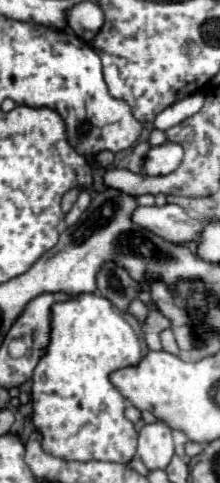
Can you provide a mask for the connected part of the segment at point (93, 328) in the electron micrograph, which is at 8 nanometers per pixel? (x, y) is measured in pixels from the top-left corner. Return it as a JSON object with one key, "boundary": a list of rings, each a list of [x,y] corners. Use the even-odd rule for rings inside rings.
{"boundary":[[[80,294],[68,302],[52,306],[52,342],[48,354],[38,362],[32,376],[32,424],[42,434],[42,448],[66,462],[118,462],[130,464],[136,454],[138,432],[124,416],[126,400],[116,390],[110,374],[116,370],[138,366],[142,360],[142,346],[132,326],[122,318],[122,312],[100,294]]]}

